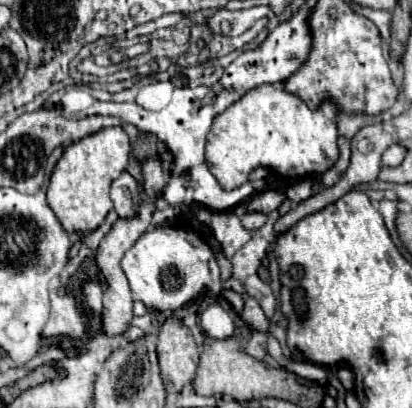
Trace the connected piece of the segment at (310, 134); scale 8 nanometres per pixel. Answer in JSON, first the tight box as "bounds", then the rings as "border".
{"bounds":[205,85,339,190],"border":[[[261,85],[215,118],[205,150],[209,170],[227,190],[241,186],[261,166],[279,172],[305,172],[309,162],[339,156],[337,112],[337,106],[331,102],[323,102],[319,110],[311,110],[297,95],[270,93],[270,87]]]}

